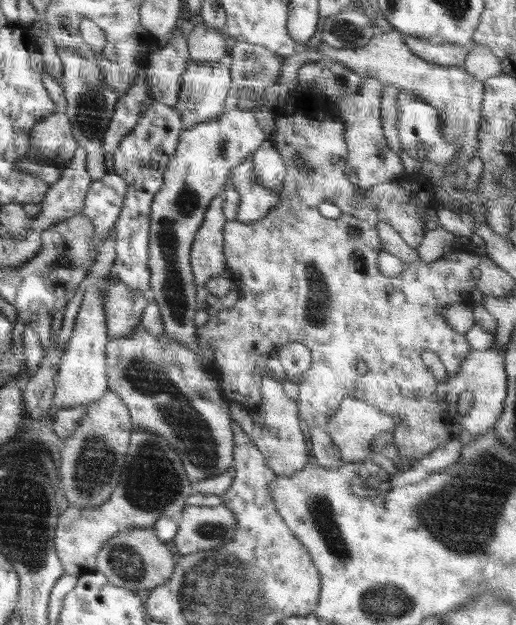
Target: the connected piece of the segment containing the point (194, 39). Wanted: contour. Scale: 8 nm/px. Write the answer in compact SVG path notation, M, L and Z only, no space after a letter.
M205 22L197 24L186 37L189 60L199 64L224 61L227 55L226 39L228 37L225 27L215 29Z

